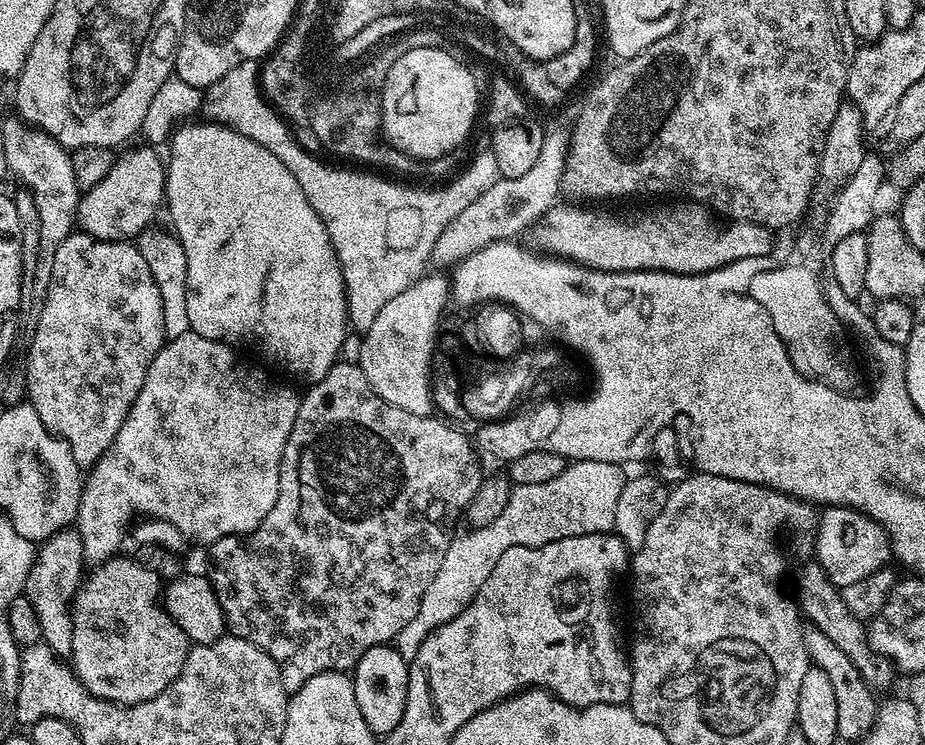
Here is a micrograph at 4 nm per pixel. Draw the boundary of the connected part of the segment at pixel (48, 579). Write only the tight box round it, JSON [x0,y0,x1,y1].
[23,530,86,658]

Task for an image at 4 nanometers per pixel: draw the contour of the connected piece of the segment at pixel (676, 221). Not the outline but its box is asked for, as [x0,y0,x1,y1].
[536,202,773,276]

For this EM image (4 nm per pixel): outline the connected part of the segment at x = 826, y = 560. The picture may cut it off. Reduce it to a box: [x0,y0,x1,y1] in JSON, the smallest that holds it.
[814,506,892,590]

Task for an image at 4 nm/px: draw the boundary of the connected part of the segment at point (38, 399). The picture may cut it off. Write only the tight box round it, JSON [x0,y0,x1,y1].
[27,230,166,469]

